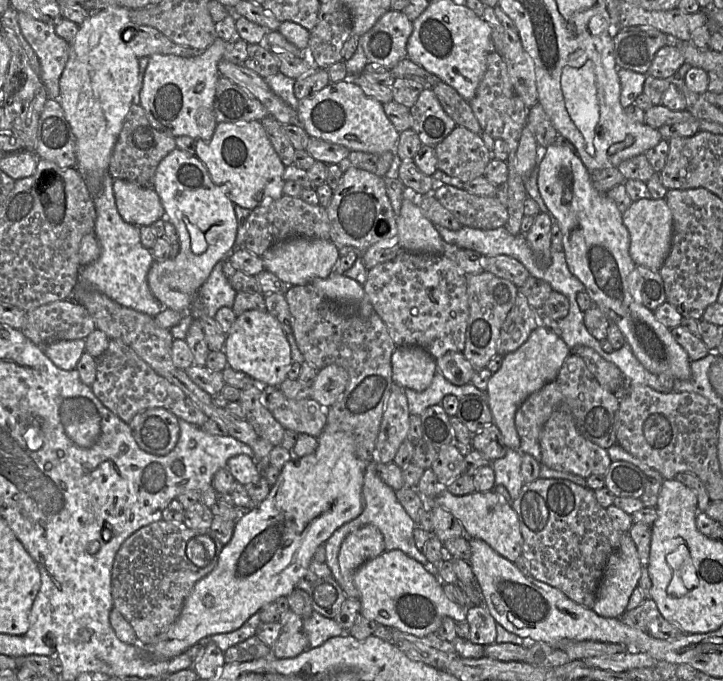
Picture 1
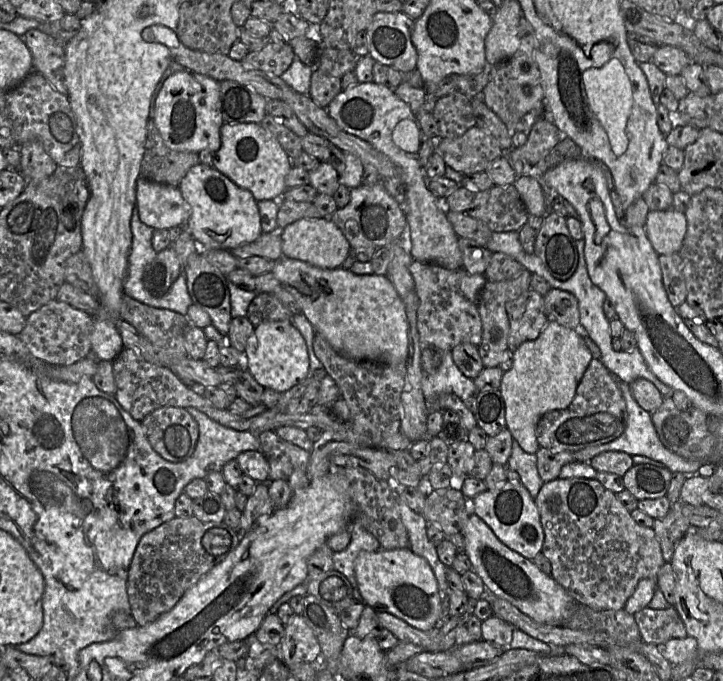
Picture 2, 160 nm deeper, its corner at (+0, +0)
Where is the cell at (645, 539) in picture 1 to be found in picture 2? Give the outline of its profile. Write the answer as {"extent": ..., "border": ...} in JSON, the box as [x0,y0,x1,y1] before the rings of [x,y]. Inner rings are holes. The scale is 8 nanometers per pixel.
{"extent":[652,501,694,563],"border":[[[677,501],[672,503],[667,515],[655,519],[652,529],[661,545],[662,555],[665,563],[669,563],[673,552],[689,530],[693,529],[691,516],[694,507]]]}

